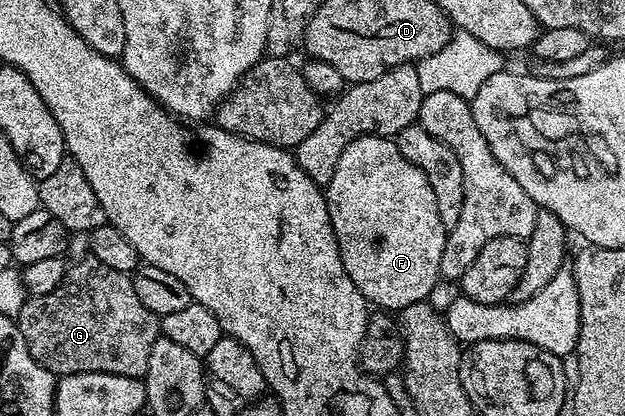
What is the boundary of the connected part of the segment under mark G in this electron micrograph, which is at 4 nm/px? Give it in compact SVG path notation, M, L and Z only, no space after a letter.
M86 257L80 263L72 262L68 266L67 276L64 277L62 285L57 289L53 289L53 293L27 297L24 304L21 305L17 322L21 329L21 337L25 337L25 345L29 345L29 353L42 367L49 369L52 375L56 377L76 375L77 373L113 373L114 375L129 377L130 379L142 379L149 365L149 349L153 349L153 341L161 338L160 316L155 315L149 309L145 309L145 305L141 305L141 300L137 298L137 289L133 289L132 276L125 272L117 272L115 269L103 265L101 261L92 257Z

